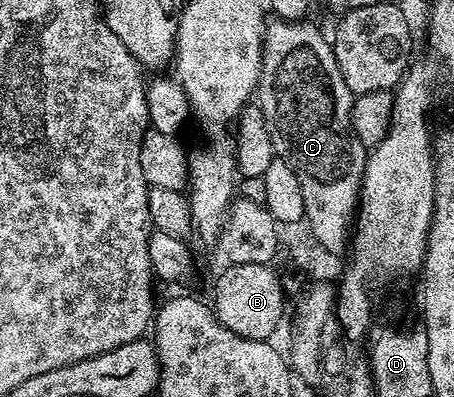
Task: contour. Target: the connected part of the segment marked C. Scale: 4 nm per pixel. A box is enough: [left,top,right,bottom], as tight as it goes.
[256,18,368,254]

